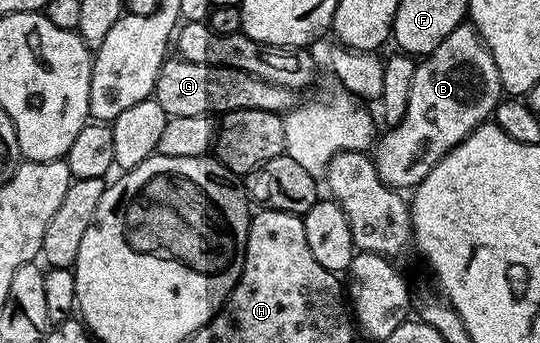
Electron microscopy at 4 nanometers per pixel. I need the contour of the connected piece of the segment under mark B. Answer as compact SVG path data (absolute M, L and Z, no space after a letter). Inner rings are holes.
M462 24L434 48L434 52L427 55L417 65L410 84L409 103L406 104L406 114L397 126L391 127L388 134L381 133L374 146L374 161L376 172L382 181L394 190L401 192L415 188L420 181L446 156L453 146L457 146L467 134L472 133L477 126L483 126L495 115L496 106L502 100L502 87L498 68L484 47L484 41L476 27Z

